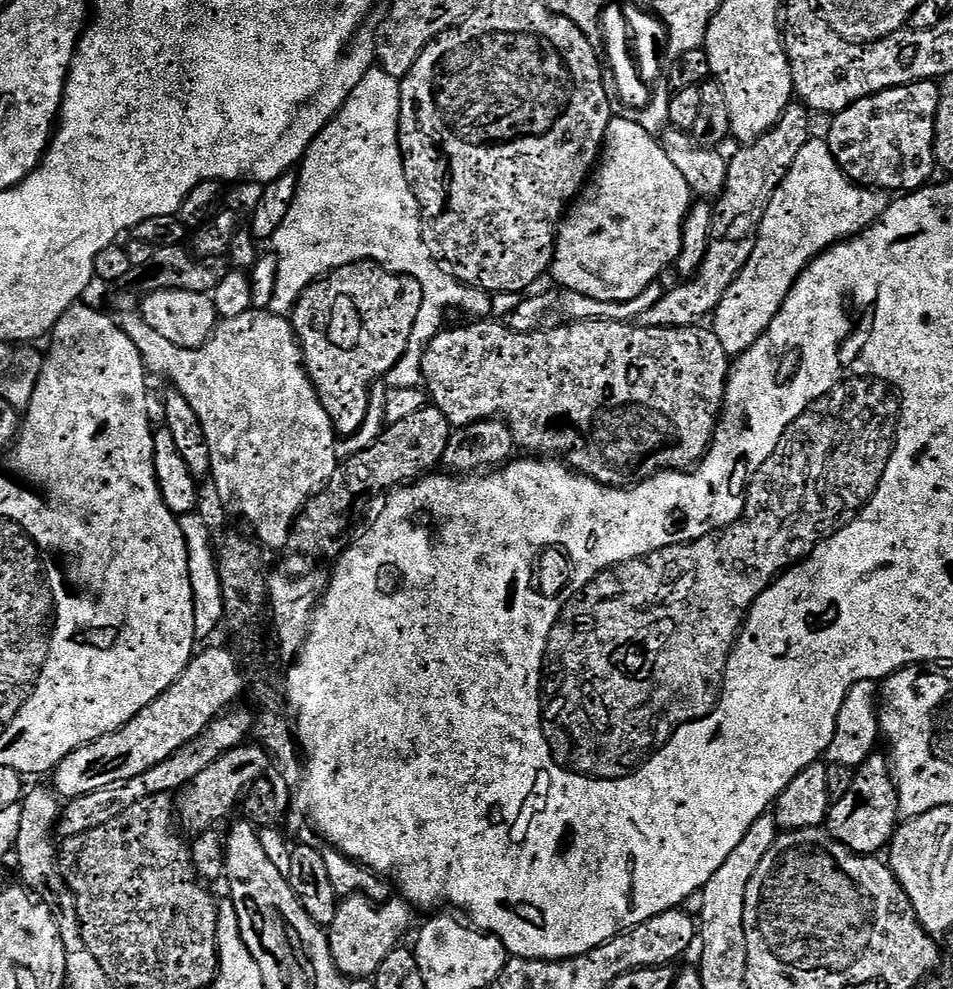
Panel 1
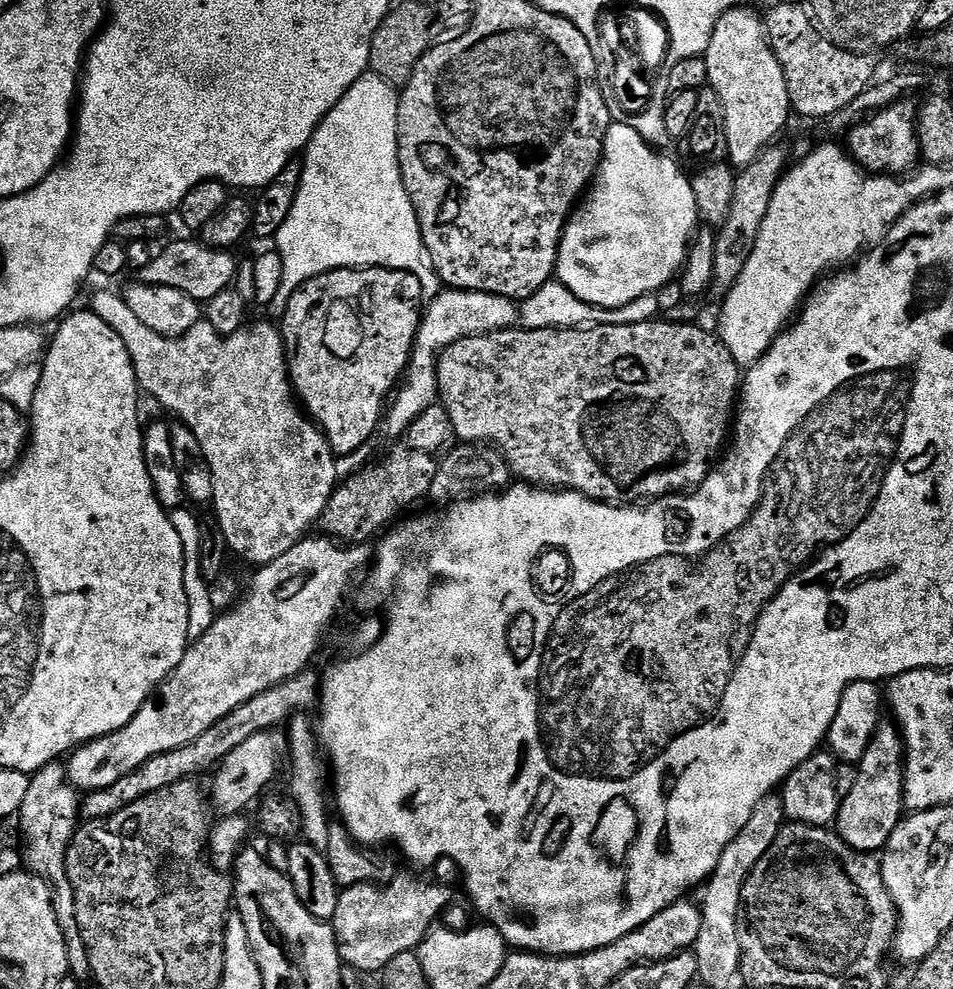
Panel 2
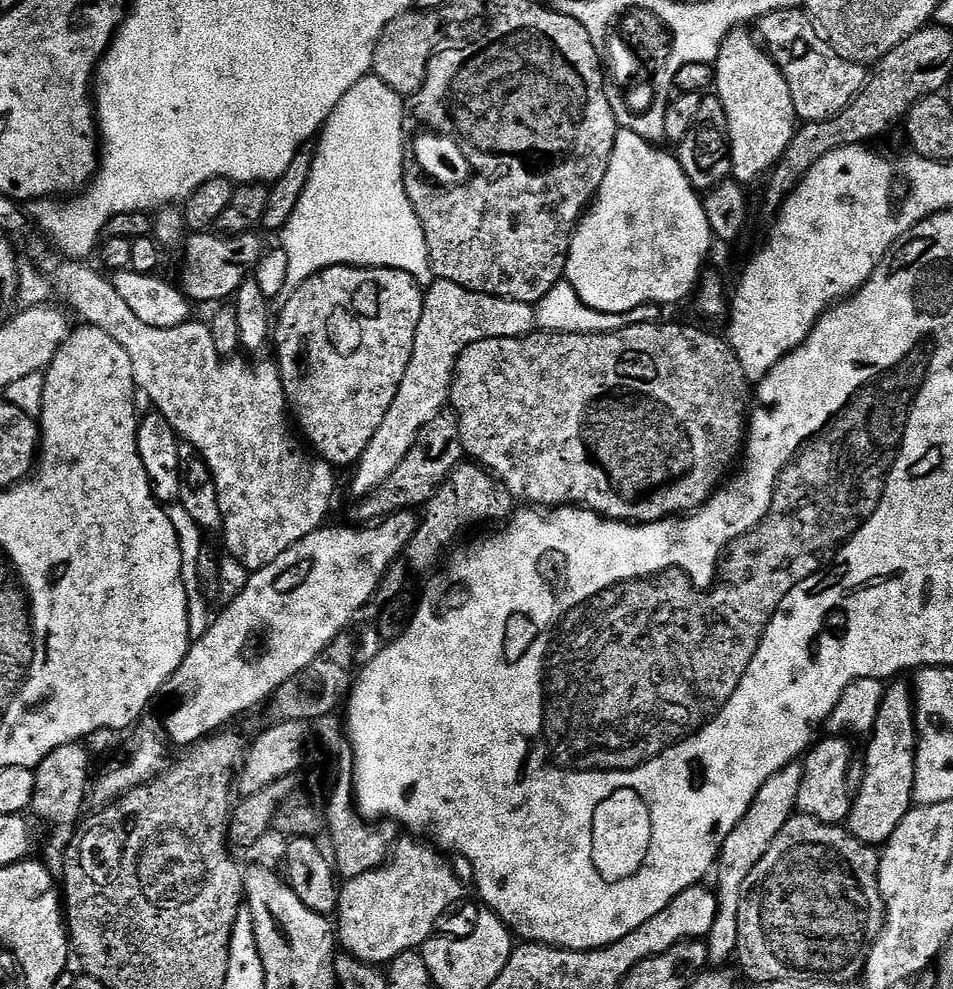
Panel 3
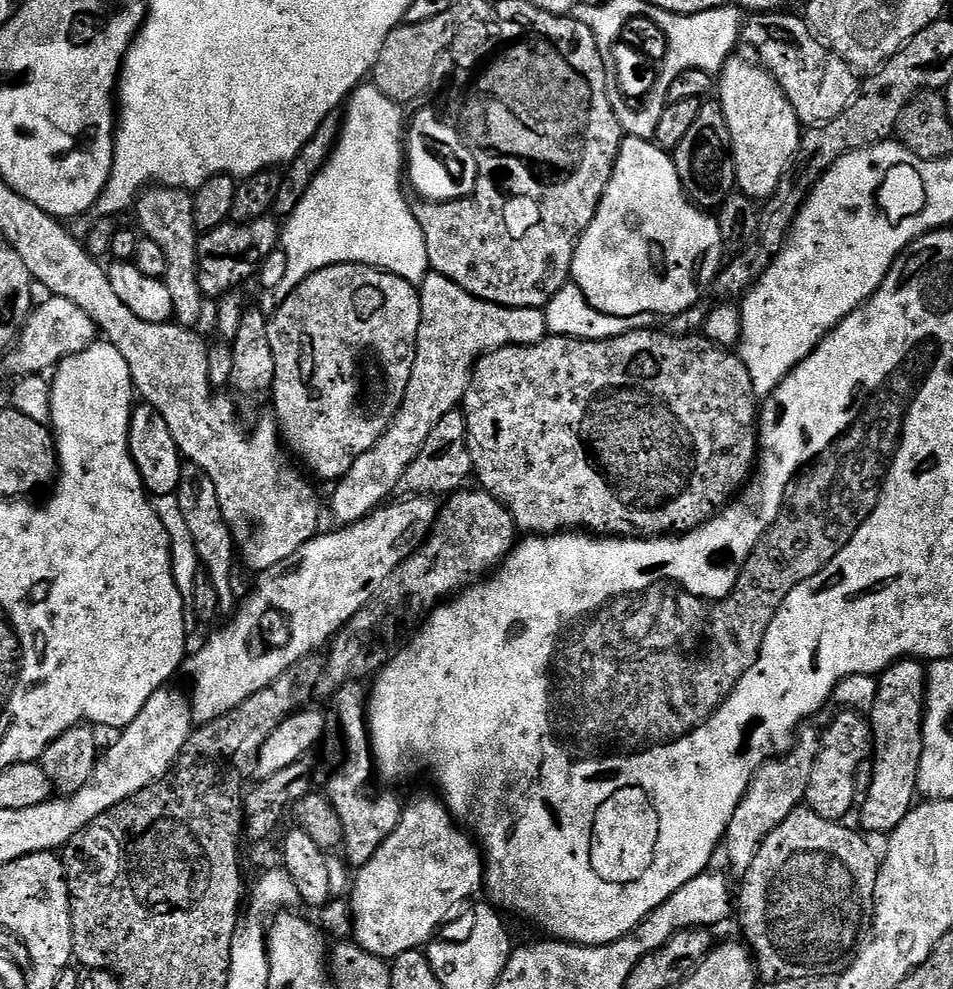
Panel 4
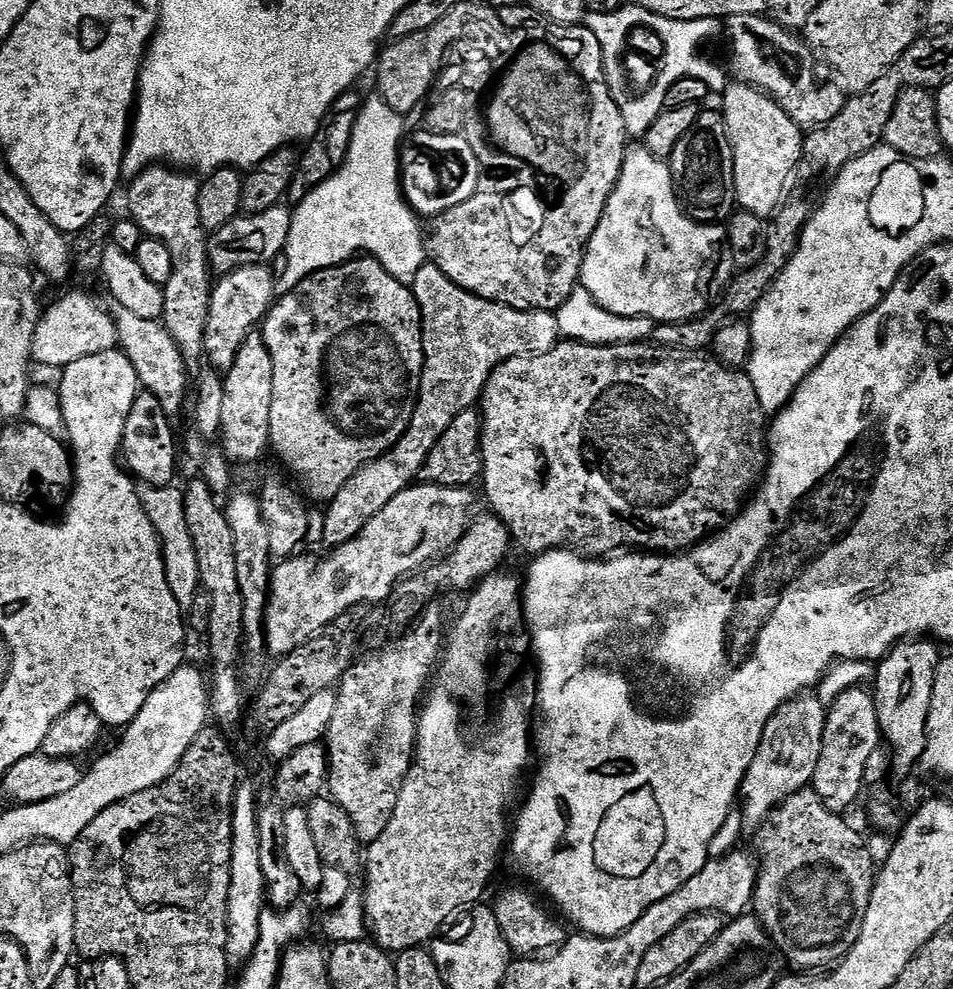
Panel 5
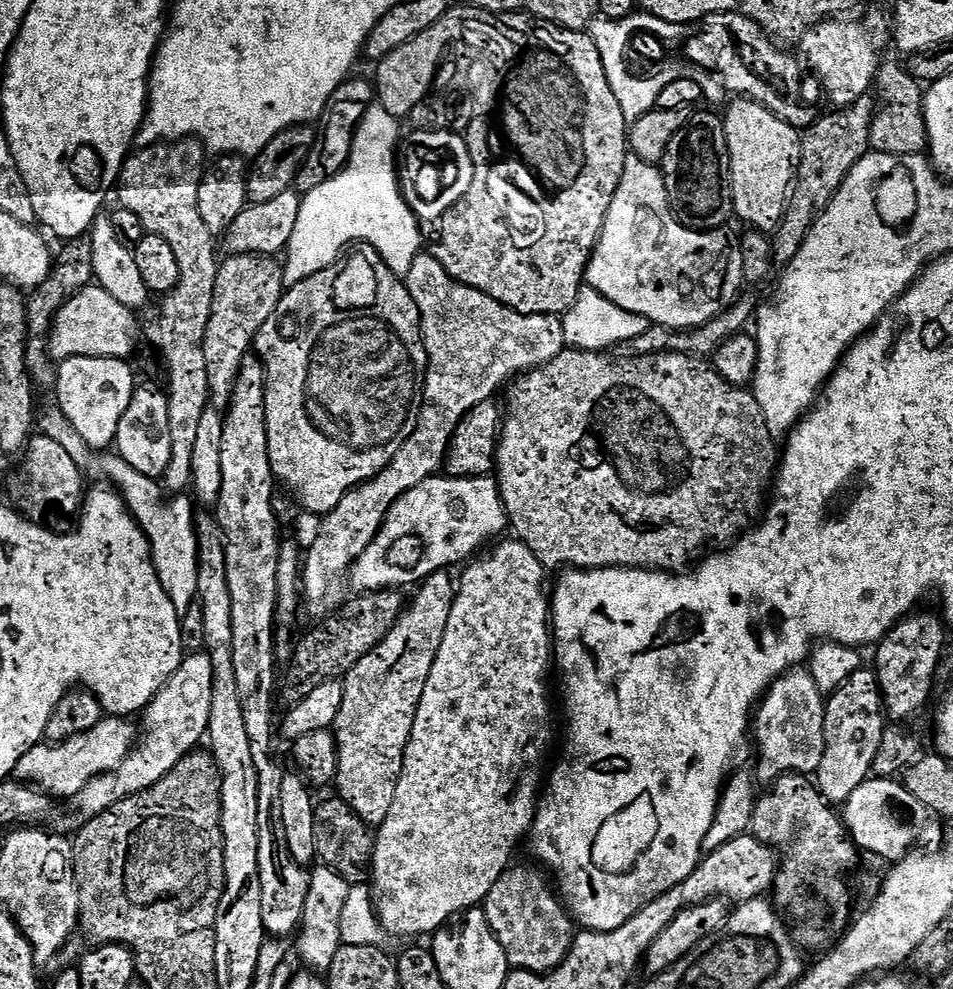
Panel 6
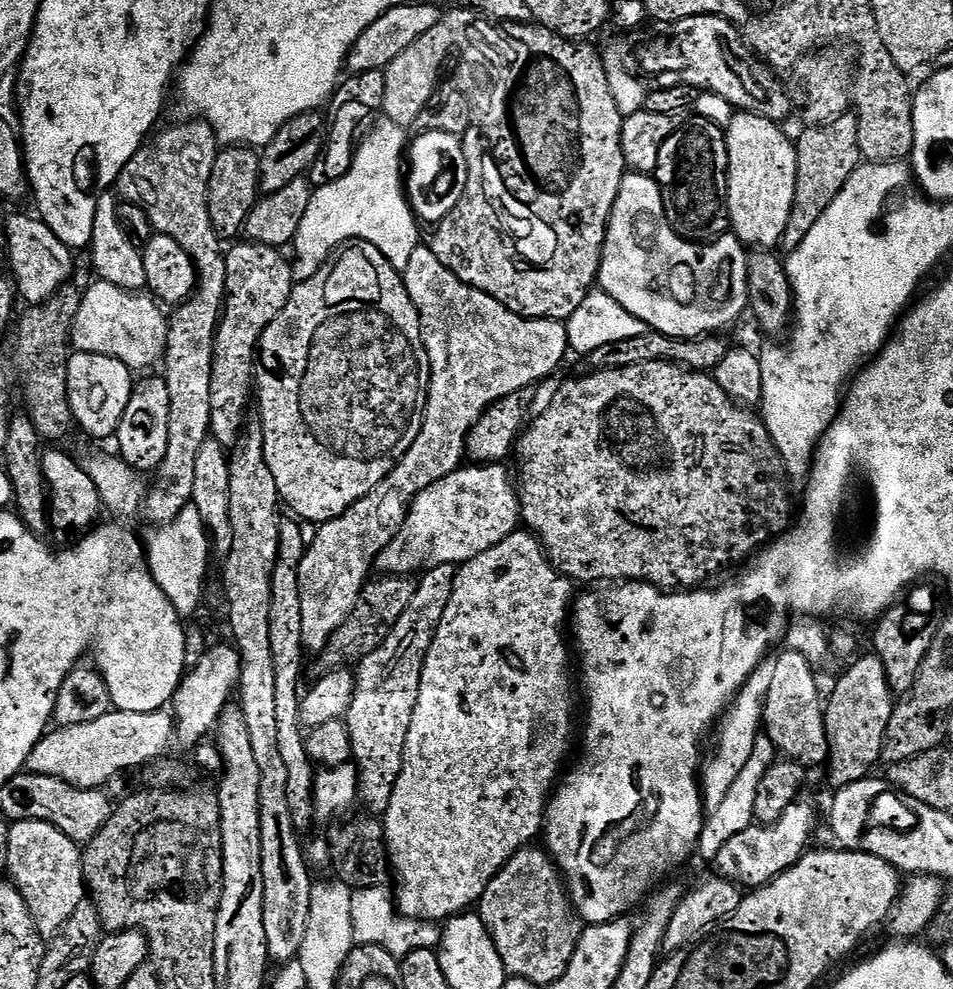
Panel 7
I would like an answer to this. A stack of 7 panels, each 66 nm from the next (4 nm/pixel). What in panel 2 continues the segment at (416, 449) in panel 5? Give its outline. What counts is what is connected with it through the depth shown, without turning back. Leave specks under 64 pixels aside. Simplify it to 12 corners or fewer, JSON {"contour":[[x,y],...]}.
{"contour":[[444,290],[420,317],[382,420],[400,437],[437,403],[436,367],[467,336],[507,330],[517,301]]}

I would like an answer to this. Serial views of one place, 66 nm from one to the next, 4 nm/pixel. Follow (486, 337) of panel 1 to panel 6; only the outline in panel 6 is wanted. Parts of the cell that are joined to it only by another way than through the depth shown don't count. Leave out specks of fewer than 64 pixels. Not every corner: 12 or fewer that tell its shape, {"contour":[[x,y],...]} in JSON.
{"contour":[[565,350],[494,479],[545,569],[680,574],[777,437],[677,352]]}

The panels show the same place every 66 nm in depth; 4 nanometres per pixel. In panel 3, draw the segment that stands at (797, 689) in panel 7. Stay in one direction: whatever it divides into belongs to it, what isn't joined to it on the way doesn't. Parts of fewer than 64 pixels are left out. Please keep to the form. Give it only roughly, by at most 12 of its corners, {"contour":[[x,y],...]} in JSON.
{"contour":[[804,768],[765,780],[720,845],[708,959],[738,946],[741,888],[796,809]]}

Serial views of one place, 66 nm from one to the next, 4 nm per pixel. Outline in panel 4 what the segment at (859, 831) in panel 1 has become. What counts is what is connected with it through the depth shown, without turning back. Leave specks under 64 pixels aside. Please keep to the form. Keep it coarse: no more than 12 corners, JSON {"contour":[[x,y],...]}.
{"contour":[[926,668],[879,673],[865,833],[892,833],[918,796]]}

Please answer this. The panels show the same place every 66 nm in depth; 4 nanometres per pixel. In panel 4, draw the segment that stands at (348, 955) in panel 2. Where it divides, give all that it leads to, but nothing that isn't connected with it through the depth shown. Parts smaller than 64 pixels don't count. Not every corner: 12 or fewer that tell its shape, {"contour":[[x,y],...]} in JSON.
{"contour":[[424,796],[350,884],[354,943],[423,949],[484,884],[477,841]]}

